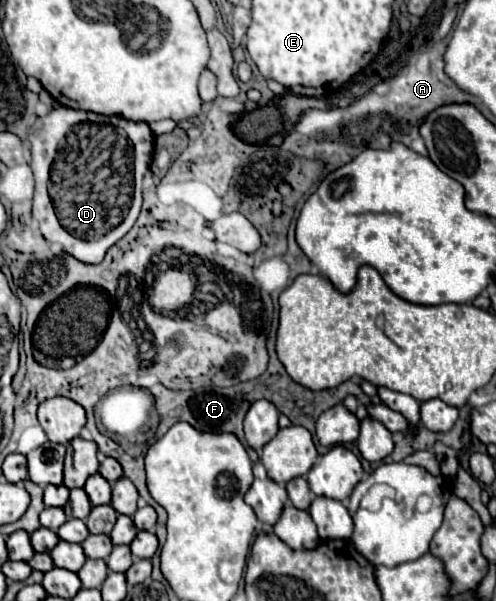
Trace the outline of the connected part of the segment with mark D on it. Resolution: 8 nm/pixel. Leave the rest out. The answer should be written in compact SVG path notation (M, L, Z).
M57 108L51 110L47 116L37 118L35 124L29 128L27 136L31 144L31 168L35 174L35 198L33 198L33 218L39 222L39 230L47 242L57 242L63 246L67 254L77 258L79 262L85 264L99 264L111 244L117 244L135 224L139 212L141 212L141 198L133 198L135 194L135 178L133 174L141 171L143 175L147 172L153 158L153 134L151 128L145 122L129 122L125 118L117 116L101 116L85 110L73 110L73 108Z

